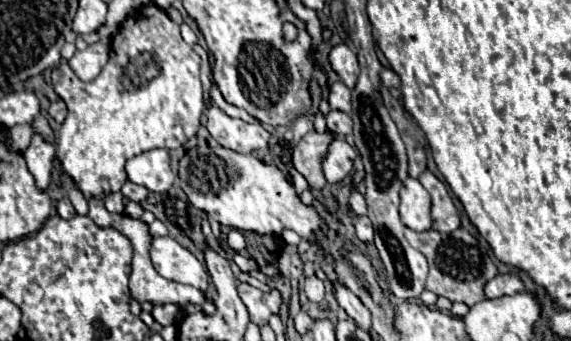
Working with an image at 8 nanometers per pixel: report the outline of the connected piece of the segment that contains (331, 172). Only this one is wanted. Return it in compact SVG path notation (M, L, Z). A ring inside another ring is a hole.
M335 137L333 145L329 145L329 153L325 153L325 157L321 159L327 183L345 181L353 169L353 159L355 159L353 147L343 137Z

